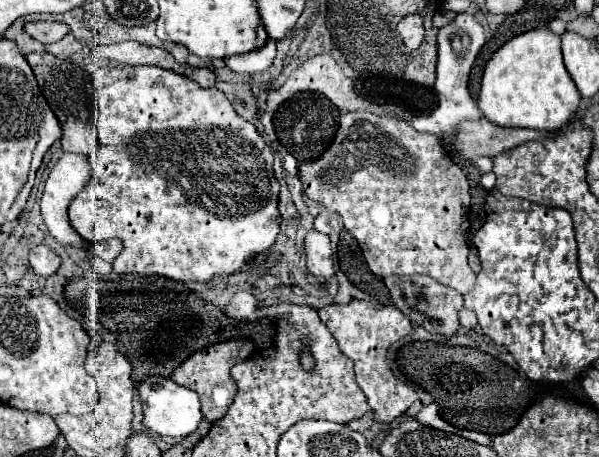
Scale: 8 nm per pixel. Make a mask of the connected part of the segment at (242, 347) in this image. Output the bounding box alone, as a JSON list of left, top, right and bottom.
[170,340,254,422]

